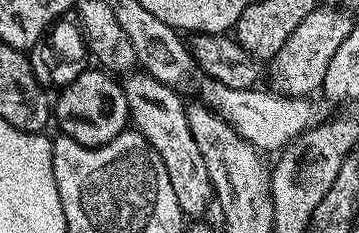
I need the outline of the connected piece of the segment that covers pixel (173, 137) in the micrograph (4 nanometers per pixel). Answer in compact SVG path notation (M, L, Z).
M144 73L126 74L123 86L132 126L155 149L155 153L159 153L163 165L167 165L167 177L171 177L171 189L175 189L179 209L186 216L193 215L189 217L204 216L201 214L215 199L213 182L207 173L207 161L203 161L203 153L199 153L199 145L195 145L191 125L187 125L186 100L181 100L184 98L178 92Z

